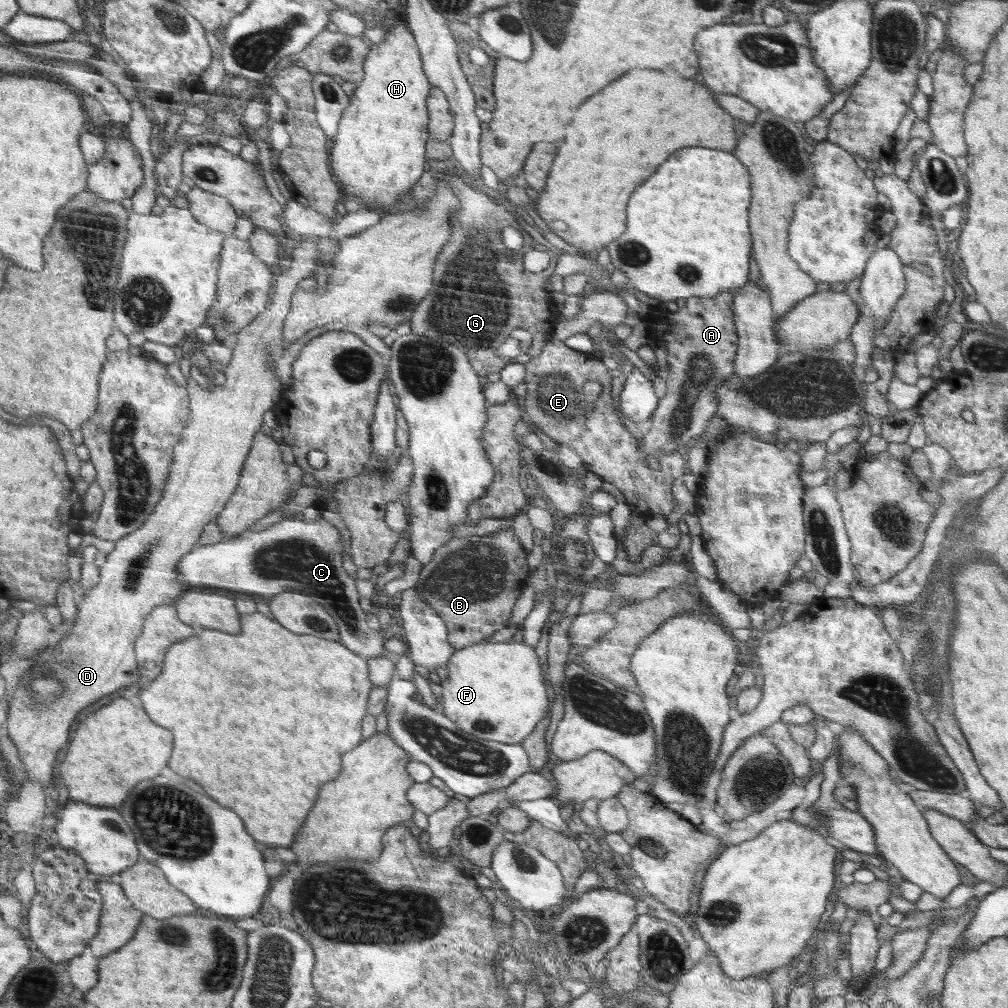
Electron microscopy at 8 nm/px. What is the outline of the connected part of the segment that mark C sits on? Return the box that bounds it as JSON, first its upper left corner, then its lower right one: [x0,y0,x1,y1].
[179,515,386,658]

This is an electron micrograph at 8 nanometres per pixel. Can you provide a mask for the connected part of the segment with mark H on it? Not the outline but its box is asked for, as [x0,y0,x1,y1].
[331,21,434,206]

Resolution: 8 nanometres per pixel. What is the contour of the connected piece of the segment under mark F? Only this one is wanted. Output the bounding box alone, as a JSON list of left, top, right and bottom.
[439,641,548,744]

